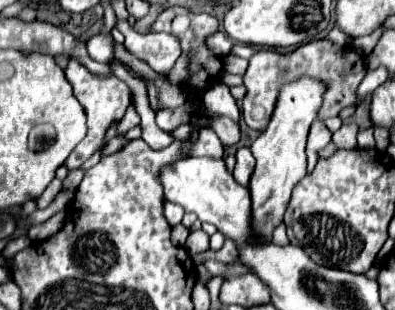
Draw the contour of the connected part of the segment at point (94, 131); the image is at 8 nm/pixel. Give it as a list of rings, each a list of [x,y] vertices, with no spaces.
[[[70,59],[68,67],[66,67],[66,79],[74,89],[76,99],[80,101],[80,105],[86,111],[88,117],[88,135],[76,145],[76,151],[72,151],[72,155],[66,159],[66,167],[68,169],[78,169],[86,159],[90,159],[98,149],[104,147],[104,137],[106,131],[112,123],[118,123],[128,105],[130,105],[130,89],[124,81],[116,79],[116,77],[100,77],[100,75],[92,75],[78,59]]]

